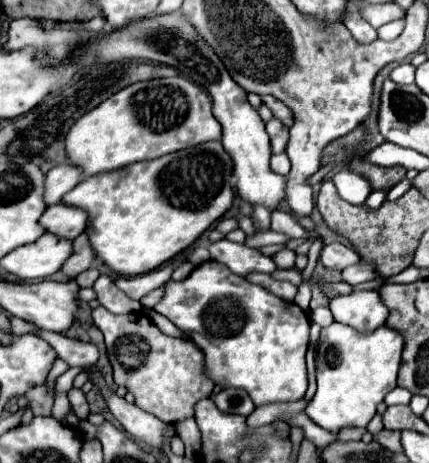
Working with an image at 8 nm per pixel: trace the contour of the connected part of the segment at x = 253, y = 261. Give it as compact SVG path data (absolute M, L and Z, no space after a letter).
M218 240L218 242L210 244L210 258L226 264L238 276L276 270L276 264L270 256L264 256L258 250L252 250L244 244L236 244L230 240Z

